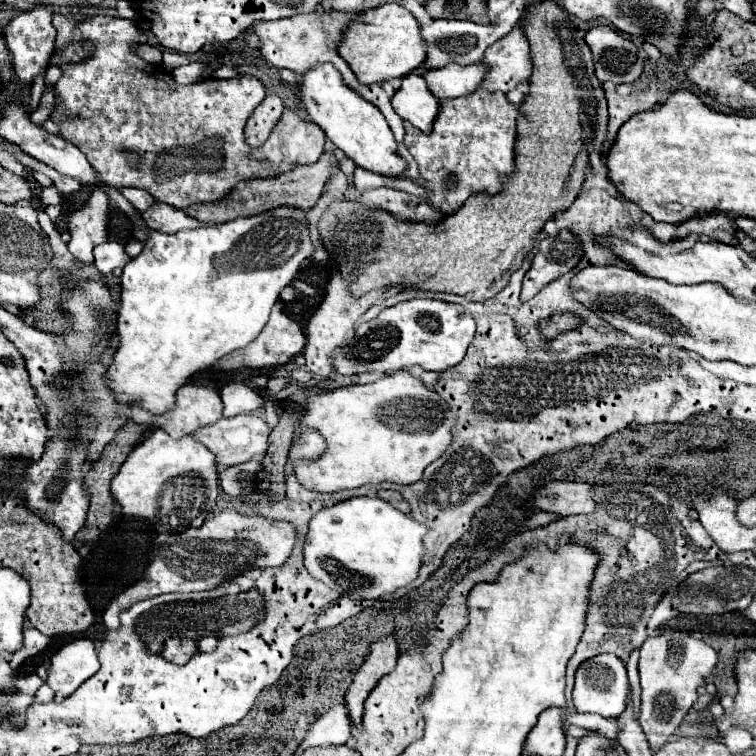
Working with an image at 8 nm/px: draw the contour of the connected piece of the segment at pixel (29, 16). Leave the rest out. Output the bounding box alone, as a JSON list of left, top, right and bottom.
[4,6,56,86]

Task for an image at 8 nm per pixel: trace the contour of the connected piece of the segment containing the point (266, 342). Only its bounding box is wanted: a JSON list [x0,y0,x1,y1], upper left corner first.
[214,304,306,370]

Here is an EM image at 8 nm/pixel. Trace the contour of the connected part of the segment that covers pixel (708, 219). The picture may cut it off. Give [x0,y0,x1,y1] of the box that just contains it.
[674,216,736,244]

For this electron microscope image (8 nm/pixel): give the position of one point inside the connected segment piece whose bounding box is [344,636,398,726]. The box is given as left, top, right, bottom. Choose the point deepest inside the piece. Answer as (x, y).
(383, 654)

